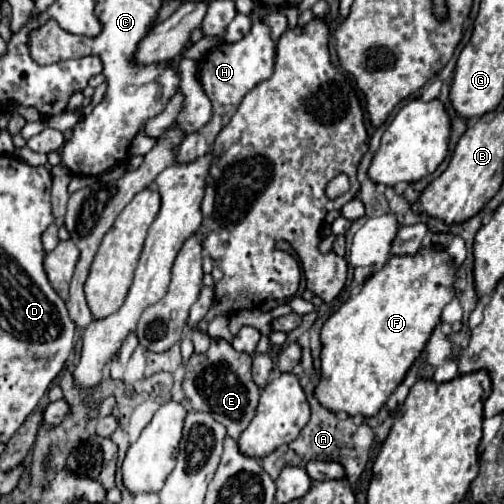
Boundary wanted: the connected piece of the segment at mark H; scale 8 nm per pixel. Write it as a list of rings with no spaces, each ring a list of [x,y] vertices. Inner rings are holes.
[[[253,22],[251,30],[239,42],[235,42],[235,44],[223,42],[219,46],[219,52],[215,52],[215,48],[209,50],[209,54],[201,60],[199,82],[213,104],[213,118],[199,132],[185,136],[185,140],[177,146],[177,162],[191,162],[211,150],[217,134],[223,130],[223,126],[229,124],[229,120],[237,112],[243,96],[255,84],[259,84],[261,80],[267,80],[273,74],[275,56],[277,56],[277,44],[271,38],[271,28],[267,22]]]

